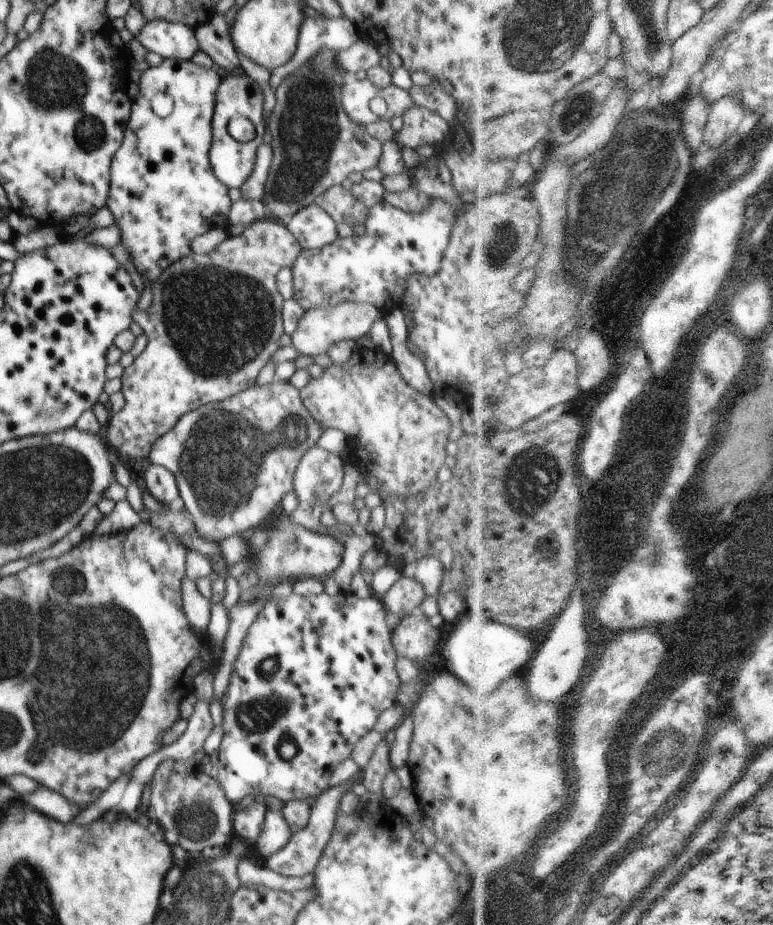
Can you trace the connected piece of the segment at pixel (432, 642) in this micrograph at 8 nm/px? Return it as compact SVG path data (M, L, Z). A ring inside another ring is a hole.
M422 614L408 615L400 618L398 622L394 631L390 633L394 651L398 656L403 656L412 661L414 665L426 662L426 658L430 658L434 654L438 638L440 638L440 641L443 638L444 629L436 629Z

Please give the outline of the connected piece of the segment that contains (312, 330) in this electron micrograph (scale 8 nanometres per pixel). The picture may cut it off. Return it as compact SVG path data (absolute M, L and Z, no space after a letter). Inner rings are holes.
M343 301L332 306L315 307L306 311L299 321L296 331L291 335L292 346L298 353L309 357L325 354L334 343L356 342L369 332L377 319L383 317L384 315L369 303Z

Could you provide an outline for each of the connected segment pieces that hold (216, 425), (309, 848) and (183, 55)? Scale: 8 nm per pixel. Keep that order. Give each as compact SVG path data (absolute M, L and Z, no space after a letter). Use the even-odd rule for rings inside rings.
M275 379L266 386L254 384L239 394L182 416L172 430L152 444L147 458L151 464L162 466L172 472L179 489L179 504L188 512L197 534L202 539L217 544L225 537L240 535L262 524L274 512L276 506L281 508L282 497L286 492L293 490L294 472L302 456L317 445L322 434L321 424L306 410L299 390L291 383ZM200 410L206 416L206 422L202 426ZM234 440L238 440L242 448L232 448Z
M352 782L342 783L336 787L329 787L318 795L312 806L308 825L299 832L292 833L290 841L279 852L267 859L265 867L284 877L310 877L322 857L324 848L331 840L337 811L340 809L339 801L345 793L351 792L350 789L353 785Z
M165 19L145 20L135 39L162 59L191 60L199 50L194 29Z

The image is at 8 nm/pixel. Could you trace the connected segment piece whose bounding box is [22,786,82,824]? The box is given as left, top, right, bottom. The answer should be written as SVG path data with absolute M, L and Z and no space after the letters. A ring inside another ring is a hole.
M42 787L34 793L26 794L22 800L26 806L37 809L41 814L54 818L58 822L72 822L82 808L67 800L62 794Z

